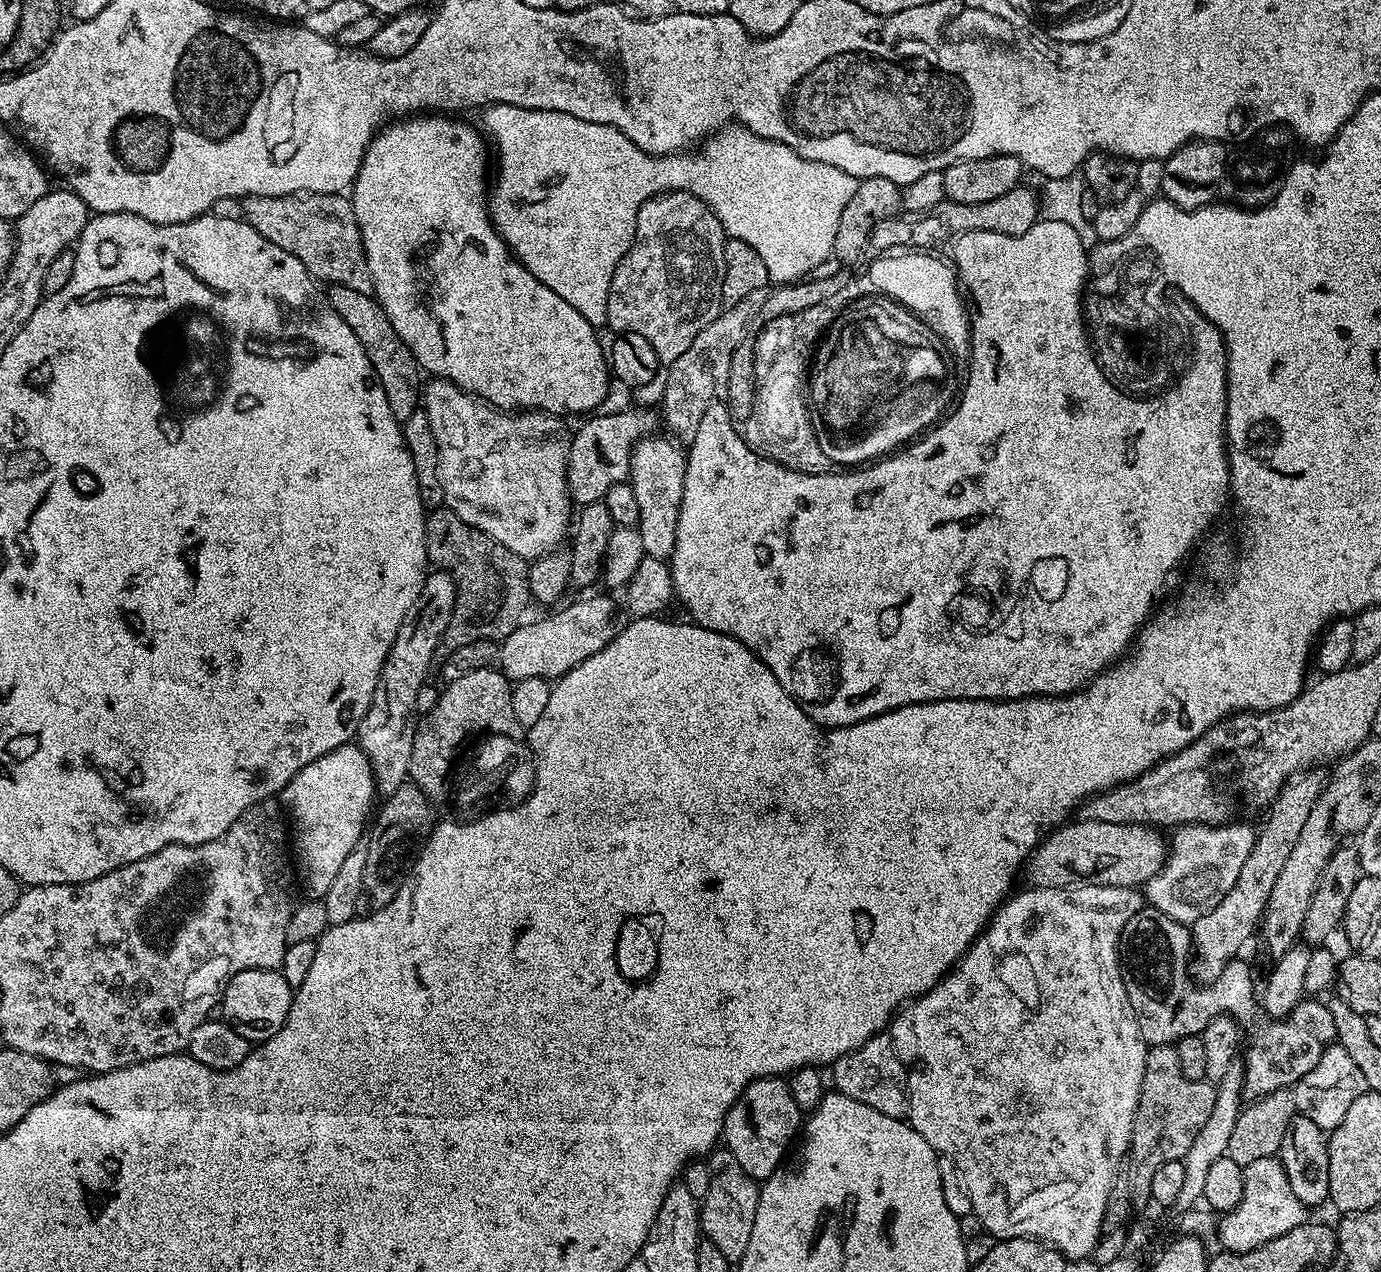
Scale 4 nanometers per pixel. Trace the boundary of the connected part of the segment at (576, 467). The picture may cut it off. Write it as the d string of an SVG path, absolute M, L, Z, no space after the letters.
M628 408L625 412L593 415L580 429L572 432L572 445L568 455L568 495L576 506L599 504L610 486L623 484L629 479L632 447L641 436L649 435L656 420L644 408Z

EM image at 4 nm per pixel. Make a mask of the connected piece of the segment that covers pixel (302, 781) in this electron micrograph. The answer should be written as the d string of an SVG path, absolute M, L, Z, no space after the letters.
M356 742L343 744L322 754L322 758L310 762L310 766L302 766L302 770L298 770L294 778L290 778L282 793L282 808L286 813L287 827L290 829L290 852L294 857L294 872L298 877L299 887L300 884L304 887L305 897L323 898L326 890L330 890L330 885L334 883L343 860L349 856L350 850L354 850L356 844L361 843L366 832L364 819L367 818L368 811L369 816L373 811L372 799L377 799L377 796L372 767L359 743Z

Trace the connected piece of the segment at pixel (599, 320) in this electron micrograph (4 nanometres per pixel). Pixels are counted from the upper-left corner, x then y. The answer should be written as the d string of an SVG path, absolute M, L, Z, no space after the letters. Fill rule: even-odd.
M494 104L483 109L484 112L484 132L483 135L489 136L492 139L492 144L496 147L496 184L494 180L494 187L490 192L490 199L488 201L488 213L492 216L492 224L496 228L496 232L512 249L517 260L522 266L526 266L526 270L530 270L530 274L534 274L534 278L538 278L538 282L542 282L542 286L550 286L550 290L554 290L554 294L558 294L558 298L566 298L566 302L570 302L570 306L574 306L574 310L578 310L578 314L582 314L582 318L586 318L586 322L590 322L594 326L607 325L606 318L606 298L610 290L610 282L614 270L620 264L620 260L630 250L632 240L636 237L636 219L638 218L638 210L650 198L661 196L663 192L696 192L698 188L698 160L695 155L689 154L673 154L670 156L651 156L649 152L642 151L638 146L634 146L634 142L630 142L630 138L626 138L626 134L622 134L614 126L609 124L599 124L598 122L586 122L582 118L574 118L574 114L562 114L554 110L530 110L522 106L510 106L509 104Z

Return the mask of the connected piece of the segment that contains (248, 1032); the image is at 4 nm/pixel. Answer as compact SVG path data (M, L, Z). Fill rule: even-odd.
M251 968L242 970L228 979L224 985L222 997L223 1019L231 1025L238 1035L249 1042L268 1040L286 1022L290 1014L294 990L290 982L286 982L284 973L275 968Z

